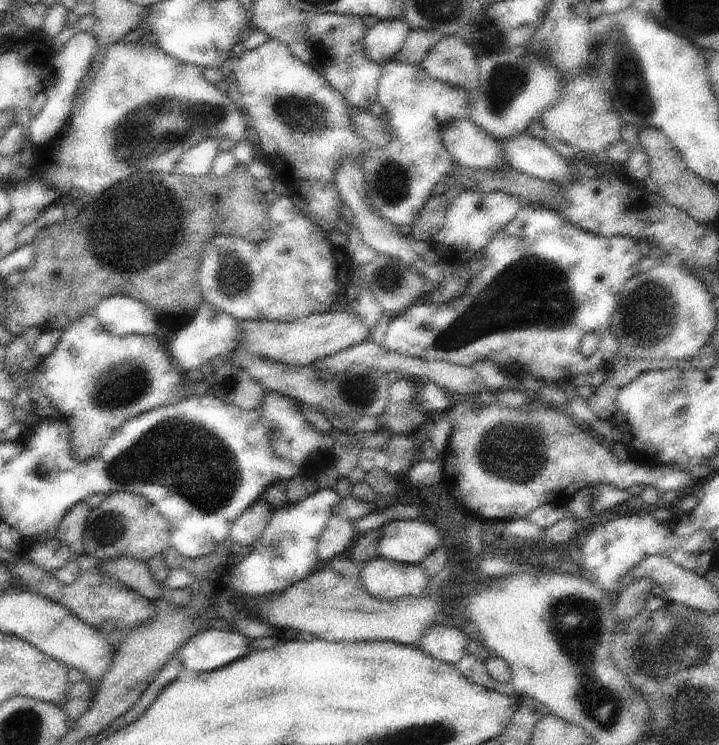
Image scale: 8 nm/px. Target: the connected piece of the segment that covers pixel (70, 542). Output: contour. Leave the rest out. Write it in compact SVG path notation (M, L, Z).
M86 501L73 505L59 524L56 537L62 544L66 544L74 554L82 555L84 551L84 532L90 518L92 508L88 507Z

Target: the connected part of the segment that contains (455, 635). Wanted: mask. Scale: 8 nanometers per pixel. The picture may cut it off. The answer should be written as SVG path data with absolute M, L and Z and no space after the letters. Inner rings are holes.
M436 621L428 632L418 640L417 645L438 660L457 665L469 652L468 636L460 626L439 624Z

